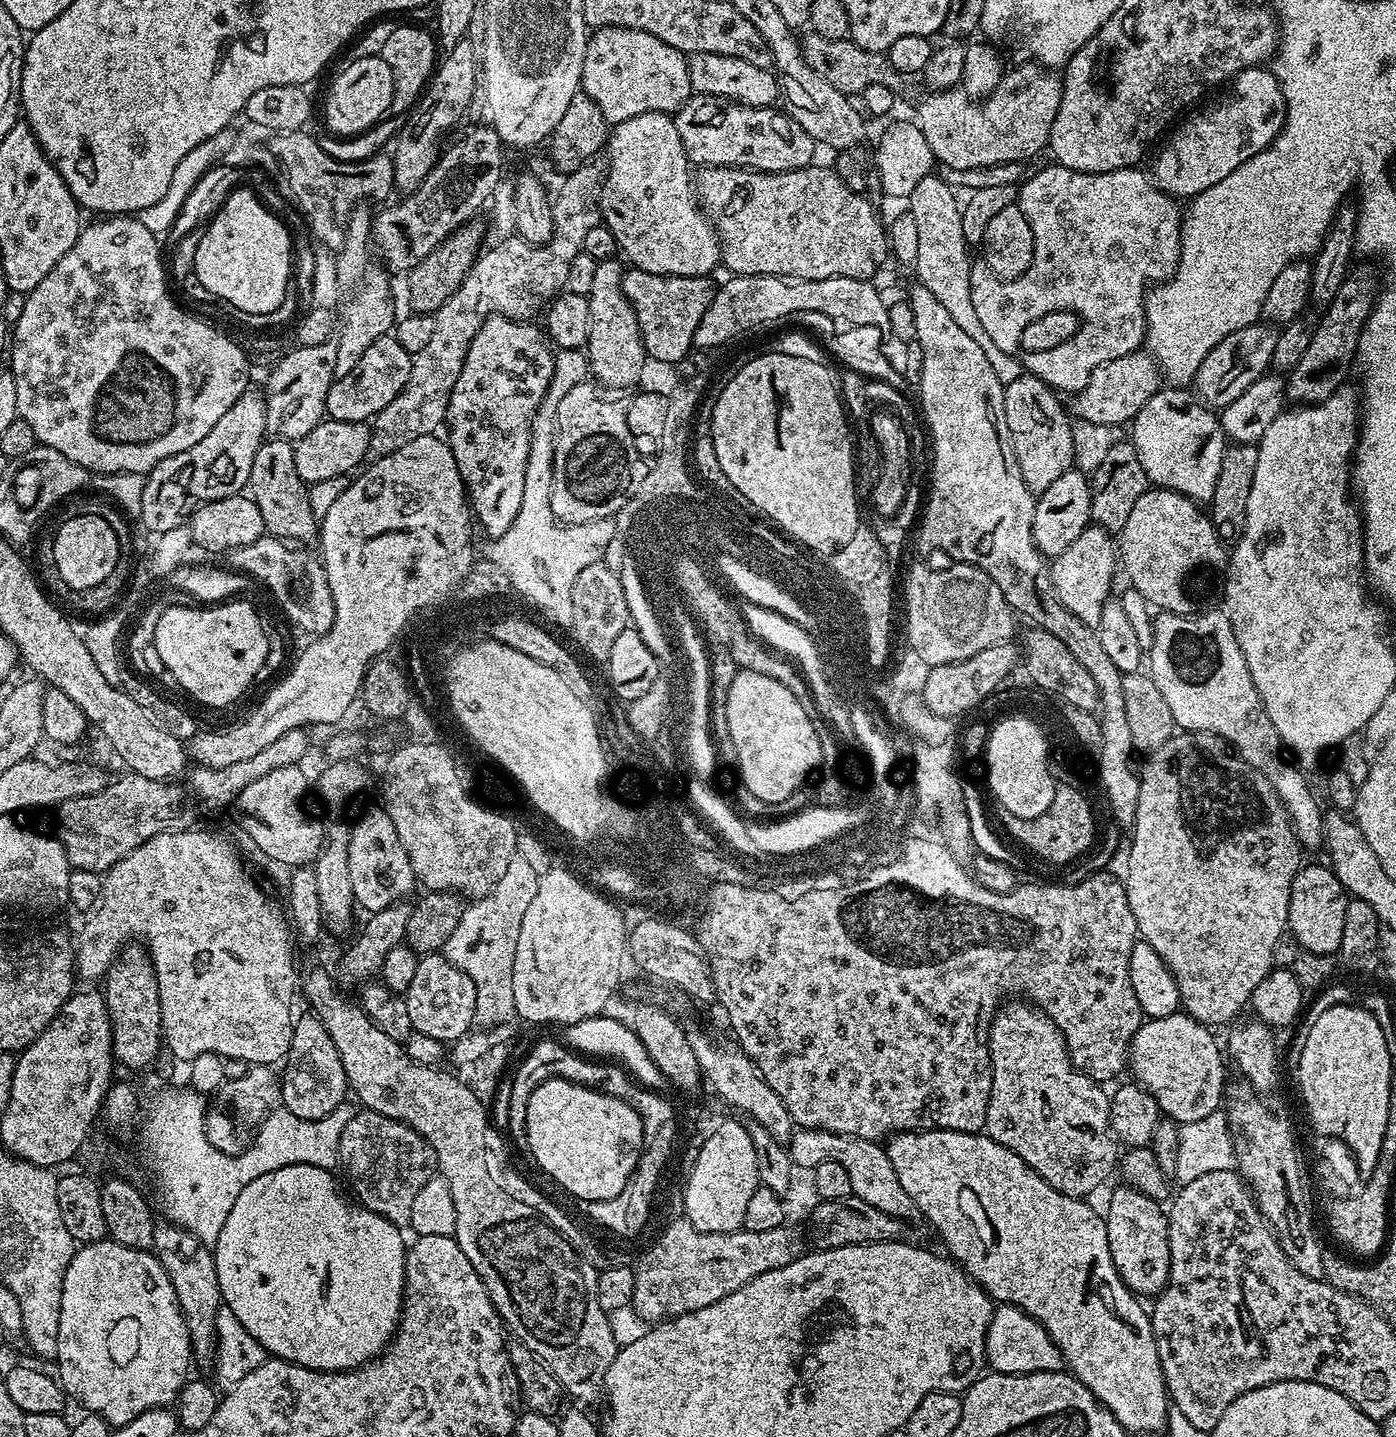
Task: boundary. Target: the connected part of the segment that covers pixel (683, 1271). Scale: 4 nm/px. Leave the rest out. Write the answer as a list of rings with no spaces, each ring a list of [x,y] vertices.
[[[683,1218],[669,1232],[659,1233],[655,1240],[656,1245],[634,1264],[634,1288],[630,1305],[643,1320],[649,1322],[670,1320],[673,1316],[702,1310],[702,1306],[714,1306],[714,1302],[726,1298],[726,1294],[742,1290],[742,1286],[758,1278],[758,1274],[766,1274],[766,1270],[778,1270],[802,1254],[800,1232],[791,1226],[753,1232],[699,1232],[688,1219]]]

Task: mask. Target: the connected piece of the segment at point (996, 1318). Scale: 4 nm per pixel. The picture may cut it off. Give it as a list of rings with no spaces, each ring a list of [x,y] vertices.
[[[997,1303],[993,1307],[990,1326],[986,1330],[984,1358],[991,1371],[1015,1376],[1035,1372],[1058,1372],[1065,1367],[1062,1354],[1050,1334],[1046,1334],[1046,1330],[1037,1320],[1030,1318],[1030,1314],[1013,1304]]]

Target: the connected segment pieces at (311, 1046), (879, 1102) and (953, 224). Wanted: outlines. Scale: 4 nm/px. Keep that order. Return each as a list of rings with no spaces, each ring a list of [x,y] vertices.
[[[315,1014],[307,1015],[301,1020],[299,1017],[292,1026],[290,1050],[282,1061],[280,1104],[290,1110],[290,1114],[298,1114],[298,1118],[317,1120],[326,1118],[344,1102],[350,1089],[346,1070],[342,1070],[342,1058],[330,1034],[326,1034],[326,1026],[322,1026]]]
[[[936,840],[906,841],[904,853],[893,858],[890,867],[882,868],[877,875],[861,879],[851,887],[810,889],[792,895],[717,888],[709,901],[708,914],[695,921],[694,935],[708,961],[716,991],[715,1003],[724,1007],[724,1016],[736,1035],[735,1043],[757,1064],[770,1089],[778,1094],[791,1114],[793,1125],[877,1142],[898,1132],[929,1132],[931,1128],[979,1133],[986,1122],[992,1089],[988,1031],[997,1008],[1009,998],[1023,998],[1048,1015],[1064,1036],[1072,1067],[1091,1080],[1105,1082],[1125,1071],[1128,1047],[1146,1017],[1138,1006],[1134,986],[1130,986],[1130,950],[1134,950],[1138,942],[1138,933],[1123,883],[1117,877],[1115,880],[1111,871],[1096,870],[1091,873],[1093,876],[1077,884],[1020,882],[1008,892],[995,892],[973,878],[969,869],[967,872],[956,861],[959,859],[947,844]]]
[[[933,174],[922,178],[906,200],[906,204],[909,204],[908,211],[917,225],[918,254],[914,265],[916,278],[938,298],[938,302],[949,311],[962,331],[977,343],[988,359],[994,376],[1000,384],[1006,385],[1024,374],[1023,363],[1013,353],[998,349],[998,346],[987,336],[978,314],[974,312],[969,296],[972,260],[968,258],[969,249],[965,235],[962,234],[961,205],[951,188],[938,176]]]

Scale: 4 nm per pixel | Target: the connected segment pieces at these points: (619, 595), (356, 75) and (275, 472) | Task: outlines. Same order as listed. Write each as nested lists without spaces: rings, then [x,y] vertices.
[[[603,562],[586,566],[578,578],[574,578],[574,590],[570,590],[573,622],[570,634],[576,644],[592,660],[607,661],[618,634],[630,627],[626,594],[623,592],[621,575]]]
[[[381,56],[358,58],[345,65],[328,92],[328,101],[324,104],[324,120],[330,131],[337,132],[340,136],[356,136],[359,132],[374,127],[384,115],[389,115],[394,82],[390,66],[386,66]]]
[[[265,439],[258,454],[254,454],[254,466],[250,466],[247,495],[258,506],[267,535],[278,536],[289,542],[315,541],[318,536],[318,519],[311,512],[309,485],[298,478],[294,470],[294,444],[291,440]]]

